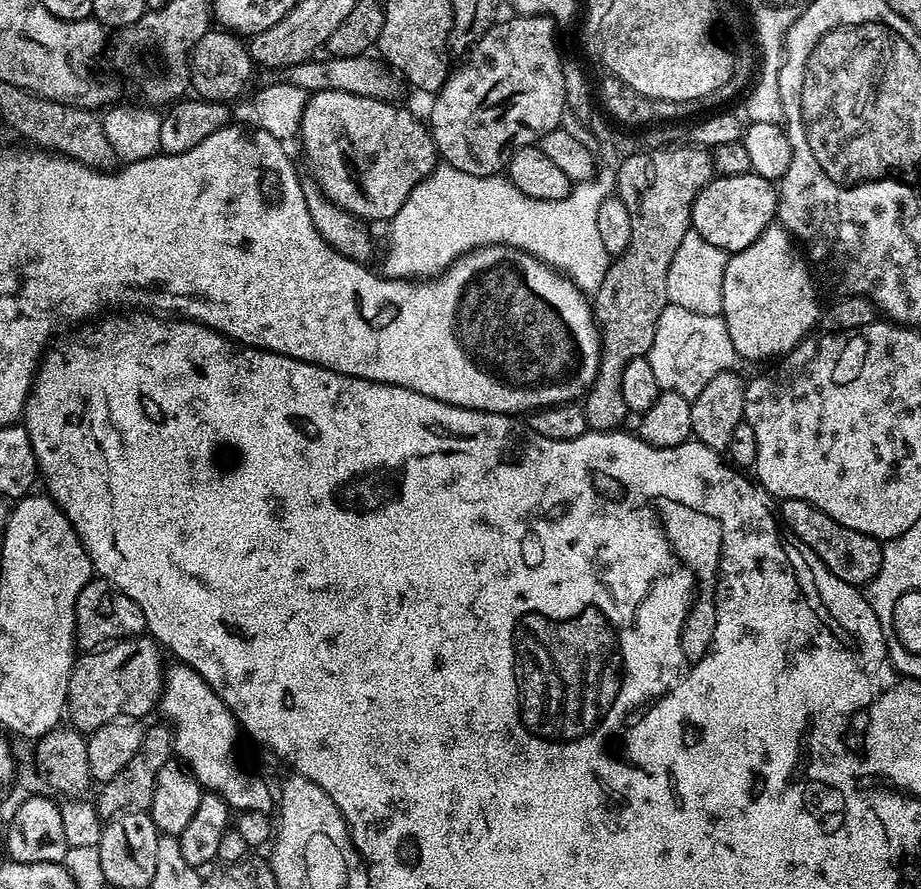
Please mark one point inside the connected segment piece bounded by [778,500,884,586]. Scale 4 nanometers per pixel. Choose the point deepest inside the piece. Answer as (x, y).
(855, 557)

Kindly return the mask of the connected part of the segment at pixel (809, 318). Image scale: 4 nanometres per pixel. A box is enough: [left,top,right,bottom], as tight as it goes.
[721,222,822,360]

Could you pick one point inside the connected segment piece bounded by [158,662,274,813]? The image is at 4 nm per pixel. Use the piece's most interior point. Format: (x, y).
(205, 734)

